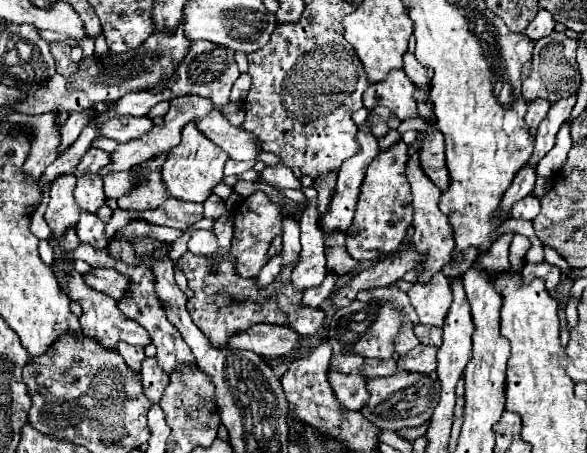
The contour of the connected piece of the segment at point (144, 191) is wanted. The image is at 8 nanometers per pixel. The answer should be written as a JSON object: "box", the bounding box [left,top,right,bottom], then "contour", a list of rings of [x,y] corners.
{"box":[118,156,168,210],"contour":[[[156,156],[144,164],[138,164],[136,170],[144,172],[146,182],[136,188],[136,192],[128,192],[128,196],[122,196],[118,200],[118,208],[124,210],[148,210],[148,208],[158,208],[168,200],[168,190],[162,180],[162,164],[166,156]]]}

